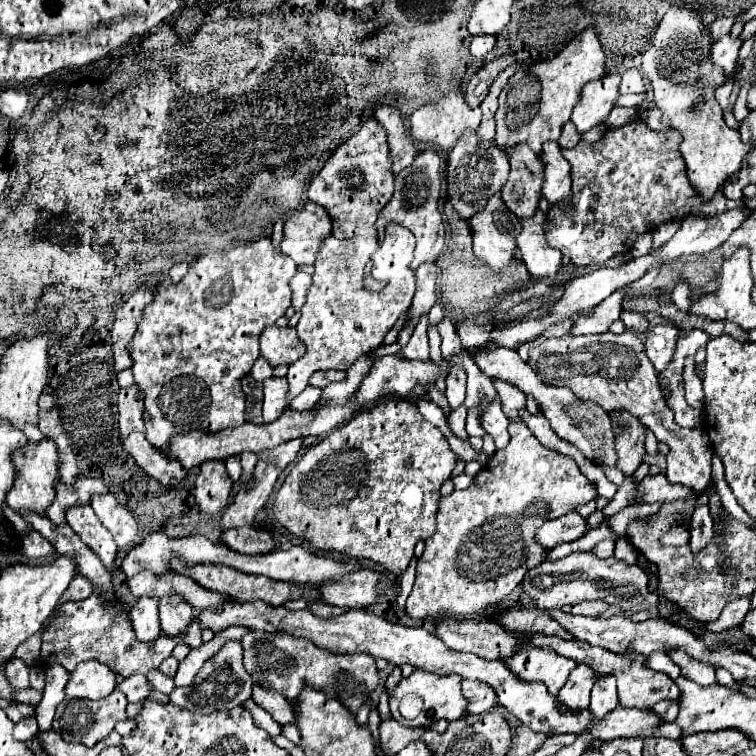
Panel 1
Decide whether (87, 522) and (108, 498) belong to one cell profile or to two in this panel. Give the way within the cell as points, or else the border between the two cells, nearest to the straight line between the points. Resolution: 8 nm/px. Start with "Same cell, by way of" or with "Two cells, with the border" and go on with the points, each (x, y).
Two cells, with the border (90, 504), (103, 527), (108, 529), (109, 533), (113, 536), (120, 552)

